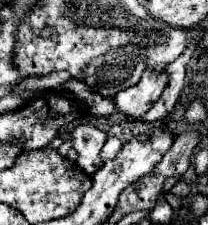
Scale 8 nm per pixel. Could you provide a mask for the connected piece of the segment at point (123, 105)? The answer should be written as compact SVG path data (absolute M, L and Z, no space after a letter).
M144 72L138 84L134 84L126 90L120 90L110 100L120 110L120 114L124 114L126 118L138 118L144 112L148 112L150 106L160 98L166 82L168 82L168 78L162 74Z

